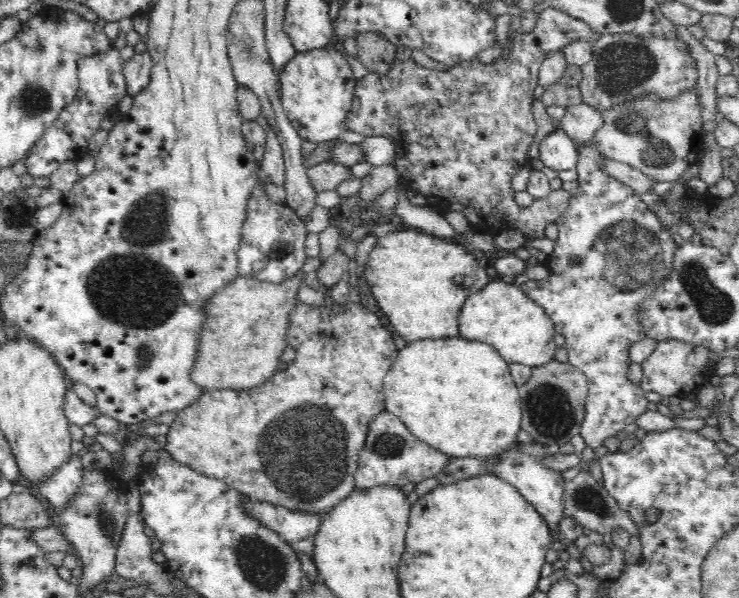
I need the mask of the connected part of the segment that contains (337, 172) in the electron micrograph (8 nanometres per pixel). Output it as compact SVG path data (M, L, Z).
M334 158L316 164L308 170L308 177L311 180L312 187L318 194L325 191L334 191L344 180L354 178L351 168L348 165L344 165L344 163L338 163Z

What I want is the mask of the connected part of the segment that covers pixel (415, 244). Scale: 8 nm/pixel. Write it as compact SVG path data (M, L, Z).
M405 228L377 238L361 275L366 279L377 306L388 318L398 337L411 343L459 336L459 314L466 299L482 290L494 278L491 268L484 270L482 266L476 254L466 251L462 243L448 243L422 230Z

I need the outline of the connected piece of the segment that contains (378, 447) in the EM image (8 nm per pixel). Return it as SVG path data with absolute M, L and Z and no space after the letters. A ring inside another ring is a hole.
M387 411L378 413L367 432L365 447L354 476L354 488L357 491L377 485L394 485L401 489L410 482L417 484L426 478L437 478L449 460L447 454L436 452L429 444L422 444L395 414Z

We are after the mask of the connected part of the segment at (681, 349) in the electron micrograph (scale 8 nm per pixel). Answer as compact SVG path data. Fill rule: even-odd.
M683 340L658 341L654 352L641 363L643 376L639 384L645 392L658 392L665 400L670 396L691 396L704 387L707 380L715 374L716 361L712 360L715 353L706 347L684 343Z

